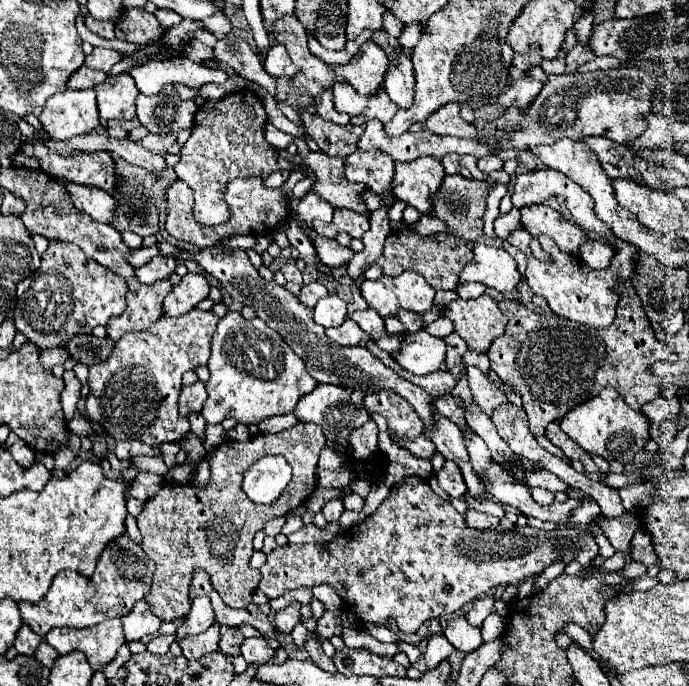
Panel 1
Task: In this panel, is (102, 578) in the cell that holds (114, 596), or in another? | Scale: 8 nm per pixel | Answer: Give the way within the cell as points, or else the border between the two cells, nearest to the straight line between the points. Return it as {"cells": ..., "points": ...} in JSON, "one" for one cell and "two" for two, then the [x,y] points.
{"cells":"one","points":[[109,578]]}

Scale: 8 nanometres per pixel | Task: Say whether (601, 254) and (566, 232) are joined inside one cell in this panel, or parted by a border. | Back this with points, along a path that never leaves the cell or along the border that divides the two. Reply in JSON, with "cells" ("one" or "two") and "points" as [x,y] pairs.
{"cells":"two","points":[[577,256],[578,248],[590,236]]}

